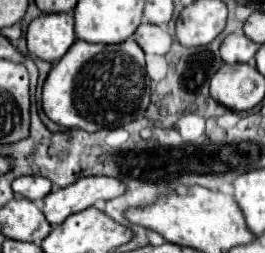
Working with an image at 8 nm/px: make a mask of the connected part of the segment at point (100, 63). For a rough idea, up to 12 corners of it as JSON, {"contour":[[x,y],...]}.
{"contour":[[76,40],[42,88],[44,114],[86,132],[144,118],[134,40]]}

